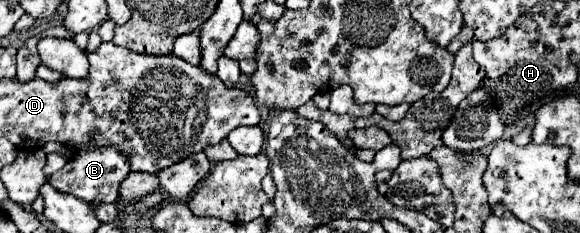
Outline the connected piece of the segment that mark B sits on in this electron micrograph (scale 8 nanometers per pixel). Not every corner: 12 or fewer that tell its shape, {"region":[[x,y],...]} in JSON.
{"region":[[114,146],[82,150],[50,176],[54,190],[116,204],[130,160]]}

